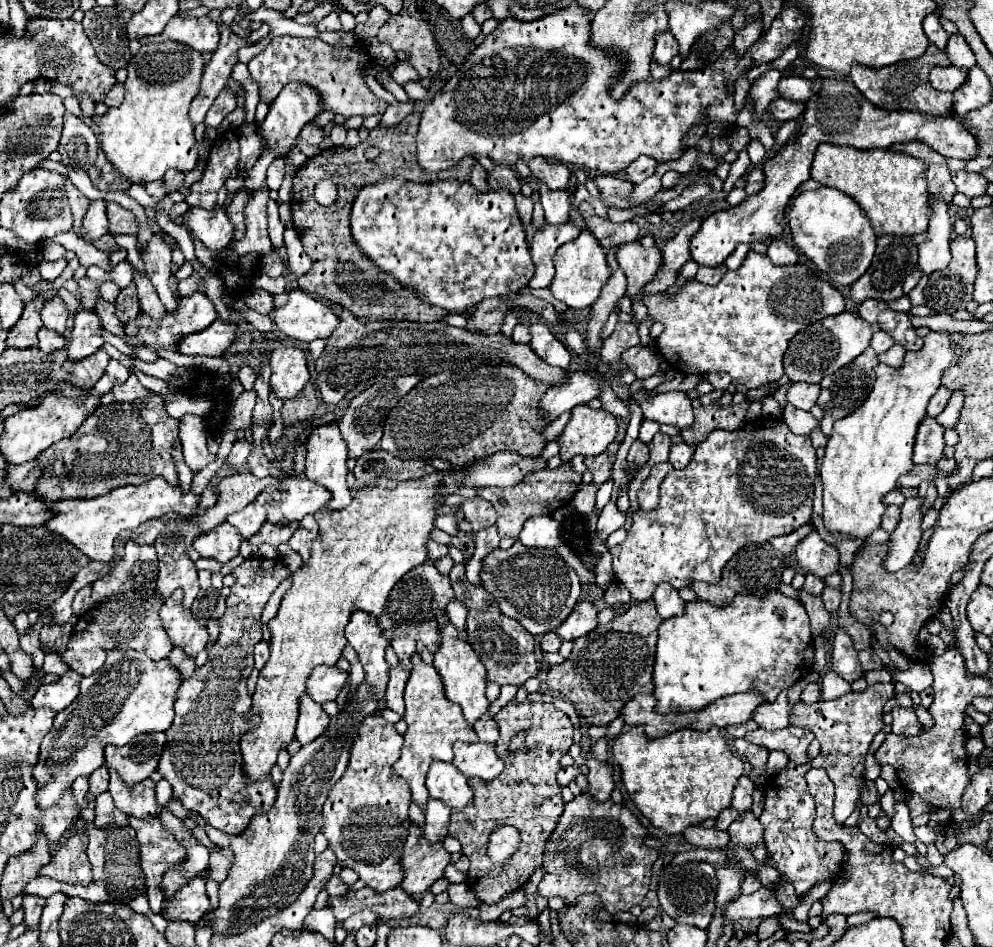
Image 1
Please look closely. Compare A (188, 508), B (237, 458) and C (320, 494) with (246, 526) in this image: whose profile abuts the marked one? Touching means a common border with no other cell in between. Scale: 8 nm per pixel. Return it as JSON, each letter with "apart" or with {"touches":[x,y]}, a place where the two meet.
{"A":"apart","B":"apart","C":{"touches":[263,507]}}

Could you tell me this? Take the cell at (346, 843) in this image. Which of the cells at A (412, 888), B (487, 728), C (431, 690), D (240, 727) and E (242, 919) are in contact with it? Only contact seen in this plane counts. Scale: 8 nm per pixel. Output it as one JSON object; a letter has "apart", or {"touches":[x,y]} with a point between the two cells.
{"A":{"touches":[402,853]},"B":"apart","C":{"touches":[400,775]},"D":"apart","E":{"touches":[345,770]}}

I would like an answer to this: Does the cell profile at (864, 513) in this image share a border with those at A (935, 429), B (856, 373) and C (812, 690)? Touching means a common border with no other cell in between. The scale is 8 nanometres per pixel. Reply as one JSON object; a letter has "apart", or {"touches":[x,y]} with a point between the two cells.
{"A":{"touches":[915,440]},"B":{"touches":[860,405]},"C":"apart"}

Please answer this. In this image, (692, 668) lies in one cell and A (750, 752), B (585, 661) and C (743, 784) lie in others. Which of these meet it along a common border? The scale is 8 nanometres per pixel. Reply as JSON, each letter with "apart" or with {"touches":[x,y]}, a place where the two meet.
{"A":"apart","B":{"touches":[654,657]},"C":"apart"}

